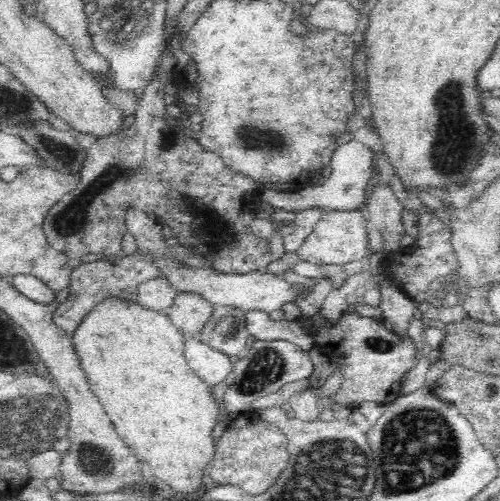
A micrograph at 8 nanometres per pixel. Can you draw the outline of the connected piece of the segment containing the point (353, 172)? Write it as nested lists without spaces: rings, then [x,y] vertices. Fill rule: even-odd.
[[[352,139],[349,142],[341,143],[332,154],[330,160],[330,176],[320,186],[309,185],[300,191],[279,192],[260,190],[258,193],[258,201],[264,201],[272,207],[283,208],[287,212],[298,212],[307,210],[308,208],[321,208],[321,211],[361,211],[365,214],[368,222],[368,214],[366,202],[368,199],[365,190],[367,184],[371,180],[373,173],[373,163],[375,161],[375,153],[365,144]]]

